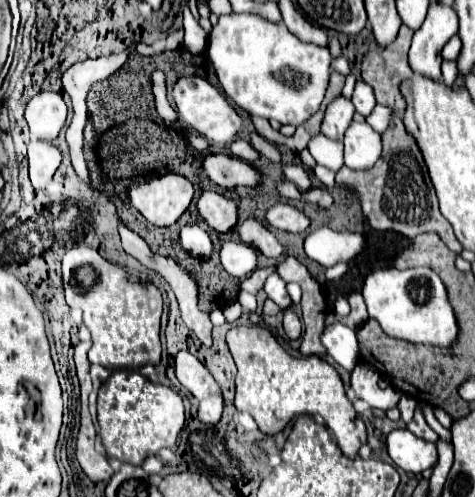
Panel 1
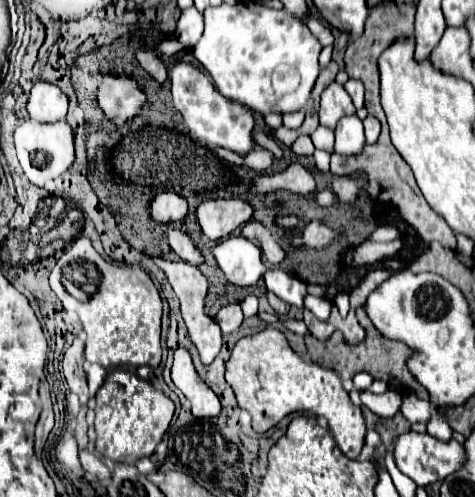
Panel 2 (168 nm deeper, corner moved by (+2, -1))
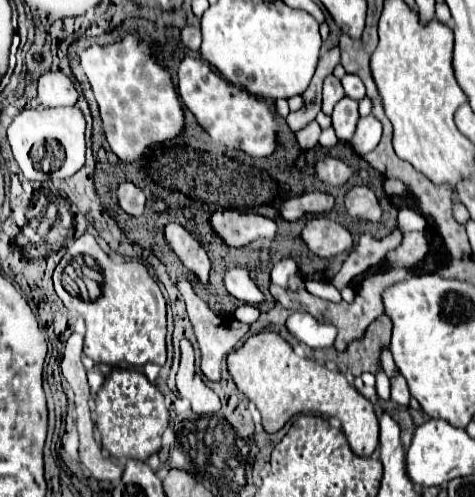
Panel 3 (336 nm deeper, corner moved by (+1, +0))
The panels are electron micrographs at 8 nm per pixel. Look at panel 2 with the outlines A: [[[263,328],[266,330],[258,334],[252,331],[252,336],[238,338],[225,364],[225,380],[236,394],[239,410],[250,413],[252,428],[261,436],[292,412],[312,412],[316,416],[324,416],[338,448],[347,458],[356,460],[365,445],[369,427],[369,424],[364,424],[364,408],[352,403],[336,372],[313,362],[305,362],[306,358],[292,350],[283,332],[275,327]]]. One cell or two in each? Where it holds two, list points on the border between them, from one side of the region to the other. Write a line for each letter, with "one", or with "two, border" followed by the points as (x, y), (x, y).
A: one

